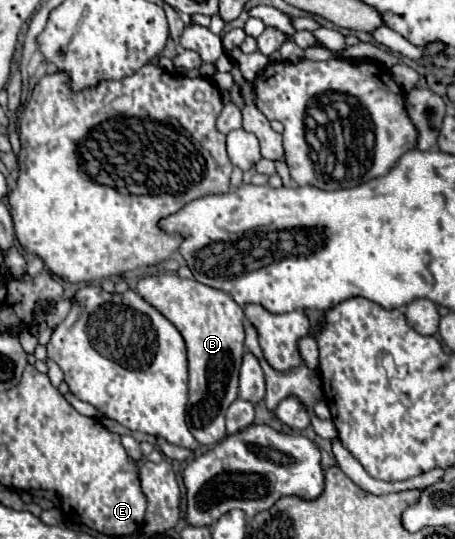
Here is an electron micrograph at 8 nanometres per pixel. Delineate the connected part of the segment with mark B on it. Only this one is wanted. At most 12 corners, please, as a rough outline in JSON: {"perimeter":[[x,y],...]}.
{"perimeter":[[168,272],[136,292],[182,334],[188,428],[226,438],[238,398],[244,310]]}

